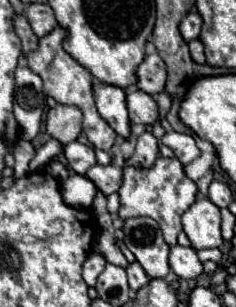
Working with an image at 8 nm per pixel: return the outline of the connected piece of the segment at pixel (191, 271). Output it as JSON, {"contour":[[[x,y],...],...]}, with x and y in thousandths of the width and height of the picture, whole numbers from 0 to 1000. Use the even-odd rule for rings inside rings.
{"contour":[[[725,805],[725,837],[716,837],[716,863],[725,883],[758,902],[758,909],[826,909],[860,889],[860,857],[843,850],[835,824],[818,805]]]}

